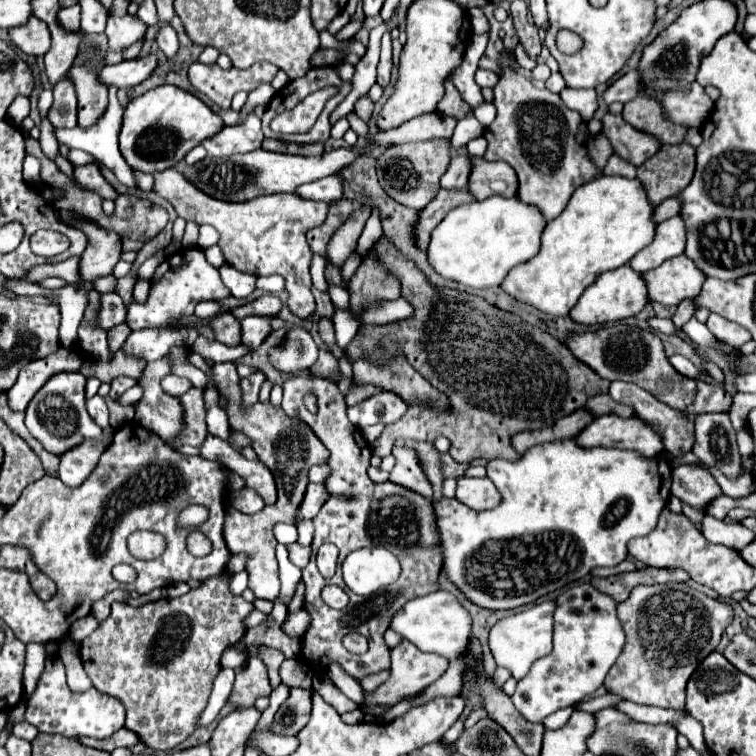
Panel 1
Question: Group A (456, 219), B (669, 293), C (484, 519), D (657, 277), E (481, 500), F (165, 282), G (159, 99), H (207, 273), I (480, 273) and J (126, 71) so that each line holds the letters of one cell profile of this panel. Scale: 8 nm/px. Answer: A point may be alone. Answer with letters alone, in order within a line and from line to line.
A I
B D
C
E
F H
G
J

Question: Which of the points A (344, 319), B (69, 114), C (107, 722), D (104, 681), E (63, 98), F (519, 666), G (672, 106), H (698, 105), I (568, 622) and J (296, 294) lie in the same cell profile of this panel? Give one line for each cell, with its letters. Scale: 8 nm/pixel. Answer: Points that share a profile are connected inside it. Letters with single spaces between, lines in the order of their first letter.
A
B E
C
D
F
G H
I
J

